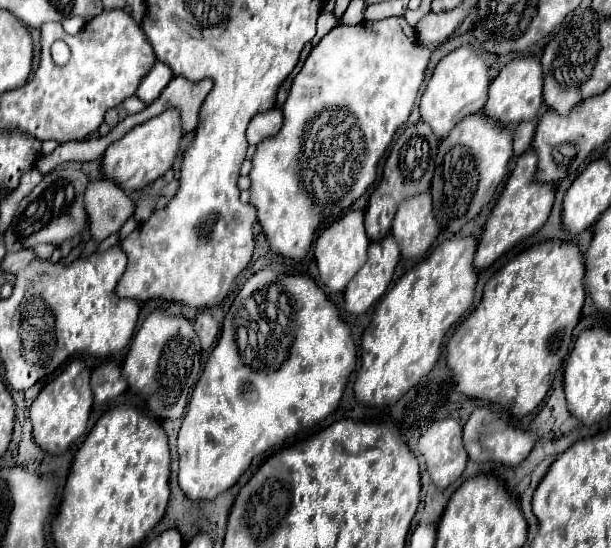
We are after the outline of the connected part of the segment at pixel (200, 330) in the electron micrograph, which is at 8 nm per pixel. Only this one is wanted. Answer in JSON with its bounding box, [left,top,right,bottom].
[193,309,219,349]

